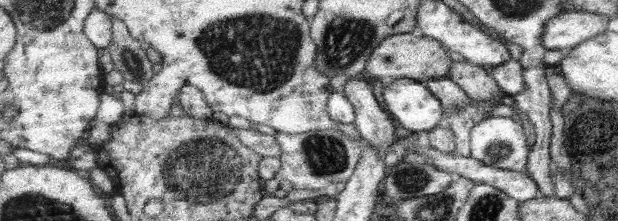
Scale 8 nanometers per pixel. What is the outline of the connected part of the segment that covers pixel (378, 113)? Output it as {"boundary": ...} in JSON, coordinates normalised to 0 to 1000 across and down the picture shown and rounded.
{"boundary":[[[568,348],[557,385],[558,430],[574,480],[578,538],[574,566],[587,638],[610,674],[621,715],[629,665],[639,647],[636,525],[610,457],[604,385],[587,357]]]}

